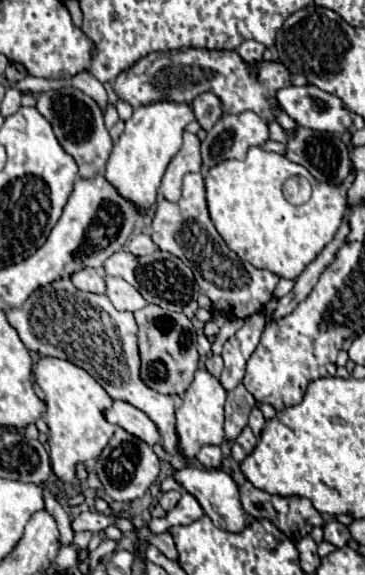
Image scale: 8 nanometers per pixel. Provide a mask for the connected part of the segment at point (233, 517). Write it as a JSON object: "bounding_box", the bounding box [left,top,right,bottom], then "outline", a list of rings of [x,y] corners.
{"bounding_box":[171,467,251,531],"outline":[[[183,467],[183,469],[175,469],[173,475],[171,475],[179,485],[181,489],[185,489],[187,493],[191,493],[201,509],[205,511],[205,515],[219,527],[219,529],[225,529],[225,531],[243,531],[247,527],[247,523],[251,521],[251,517],[243,511],[241,507],[241,501],[239,501],[239,491],[237,491],[237,485],[233,483],[233,479],[223,473],[223,471],[217,471],[217,469],[199,469],[199,467]]]}

